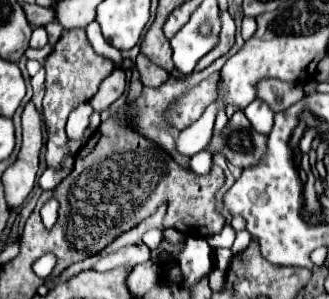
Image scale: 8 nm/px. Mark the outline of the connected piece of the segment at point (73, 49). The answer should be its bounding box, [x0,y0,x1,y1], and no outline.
[42,28,115,168]

